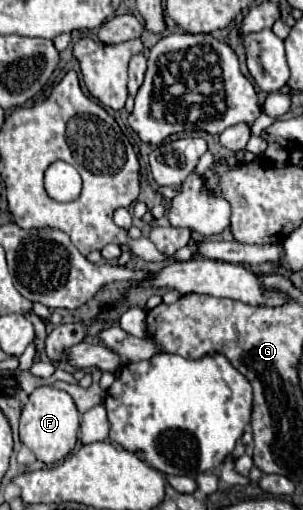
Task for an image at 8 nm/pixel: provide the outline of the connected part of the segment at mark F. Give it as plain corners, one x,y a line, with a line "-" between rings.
40,386
30,394
28,404
22,408
20,416
20,440
28,446
38,460
44,464
56,464
64,460
76,446
80,430
80,412
72,402
70,394
54,386

